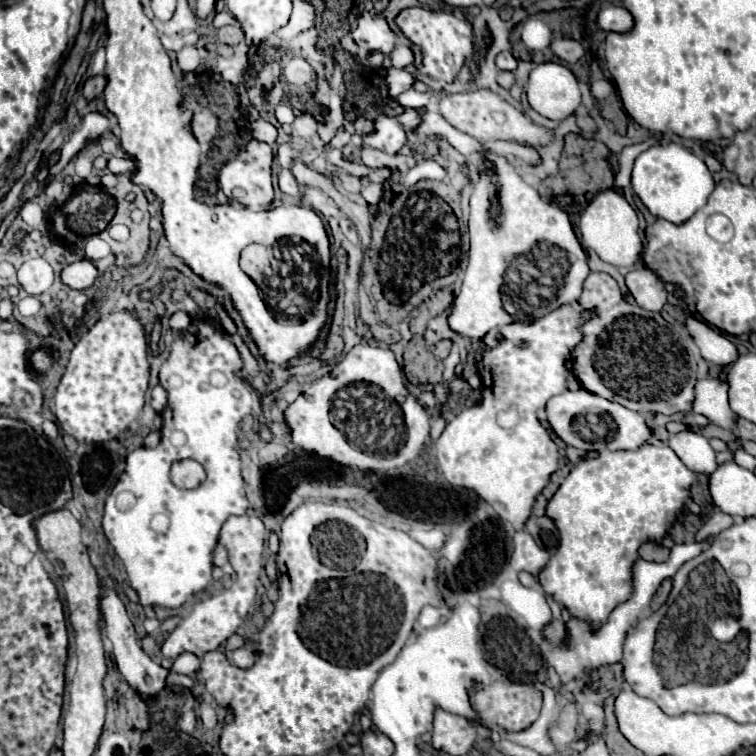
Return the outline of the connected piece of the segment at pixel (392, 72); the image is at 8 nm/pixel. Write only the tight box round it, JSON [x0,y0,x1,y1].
[385,67,415,97]

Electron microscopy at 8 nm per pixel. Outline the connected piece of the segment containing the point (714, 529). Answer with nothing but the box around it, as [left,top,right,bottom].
[695,507,733,541]

